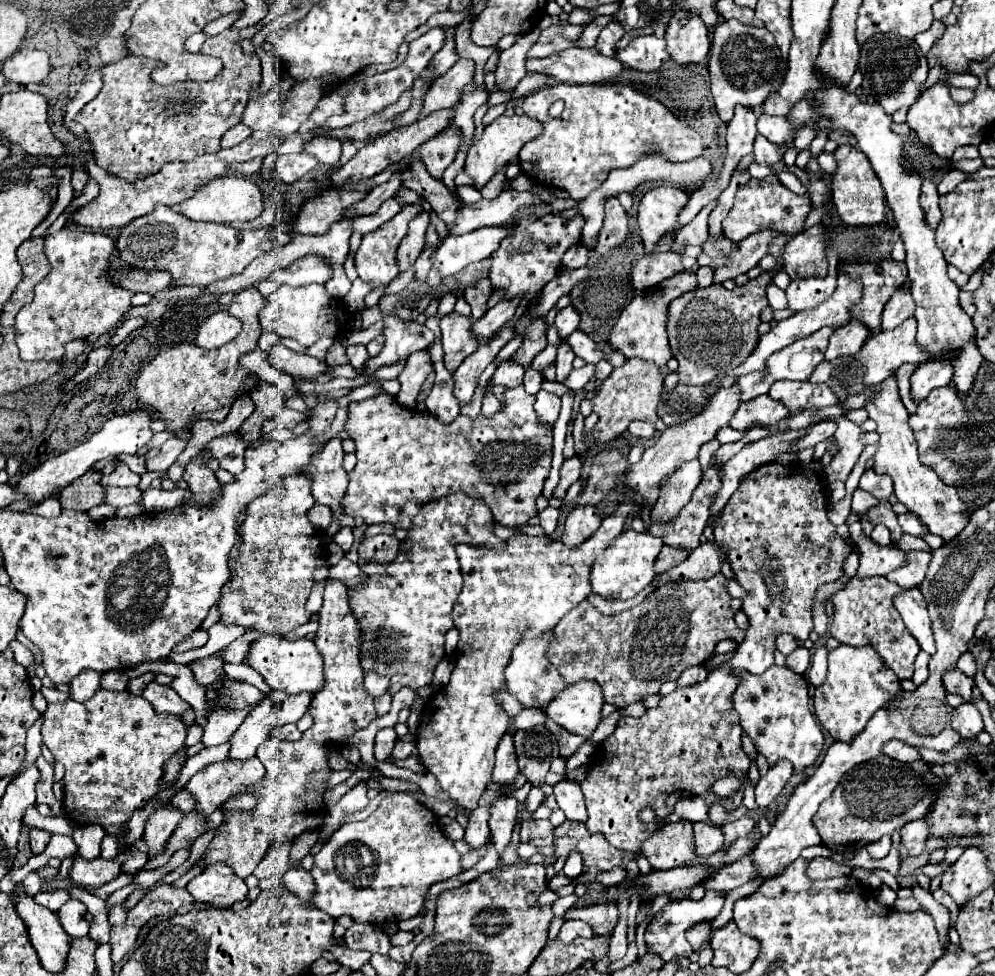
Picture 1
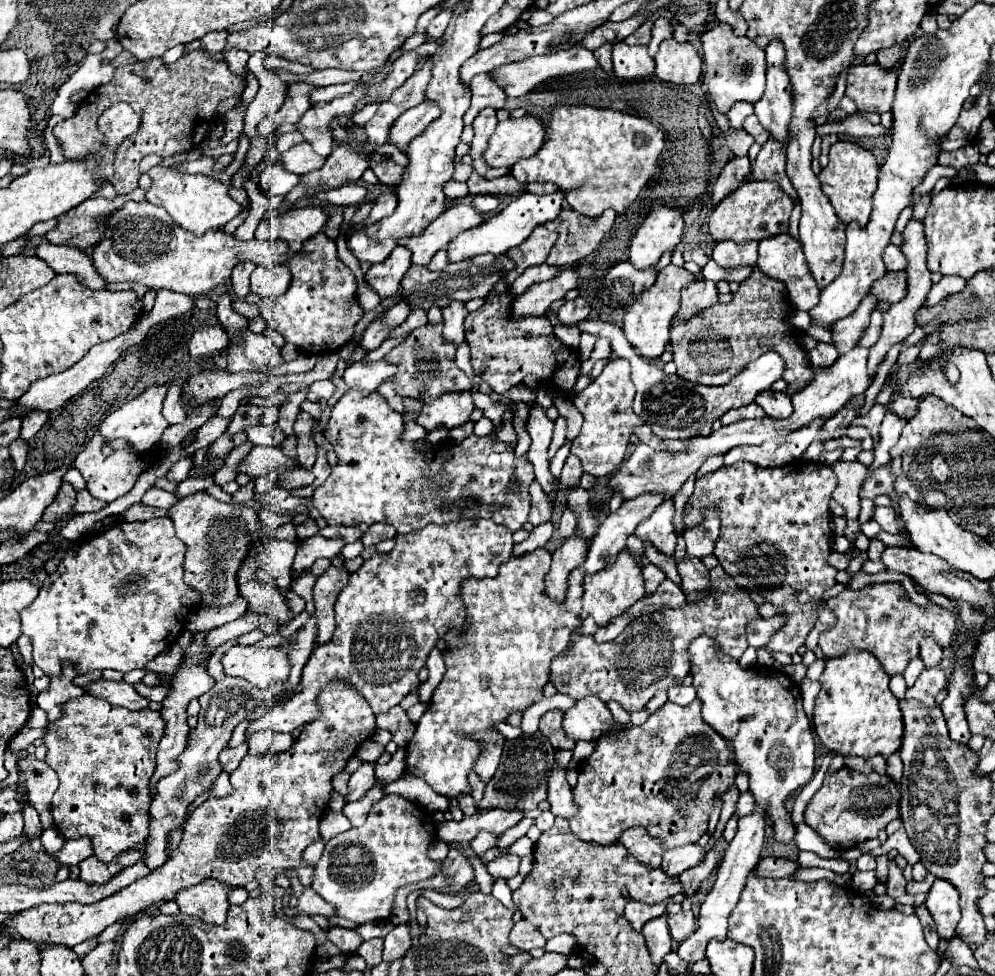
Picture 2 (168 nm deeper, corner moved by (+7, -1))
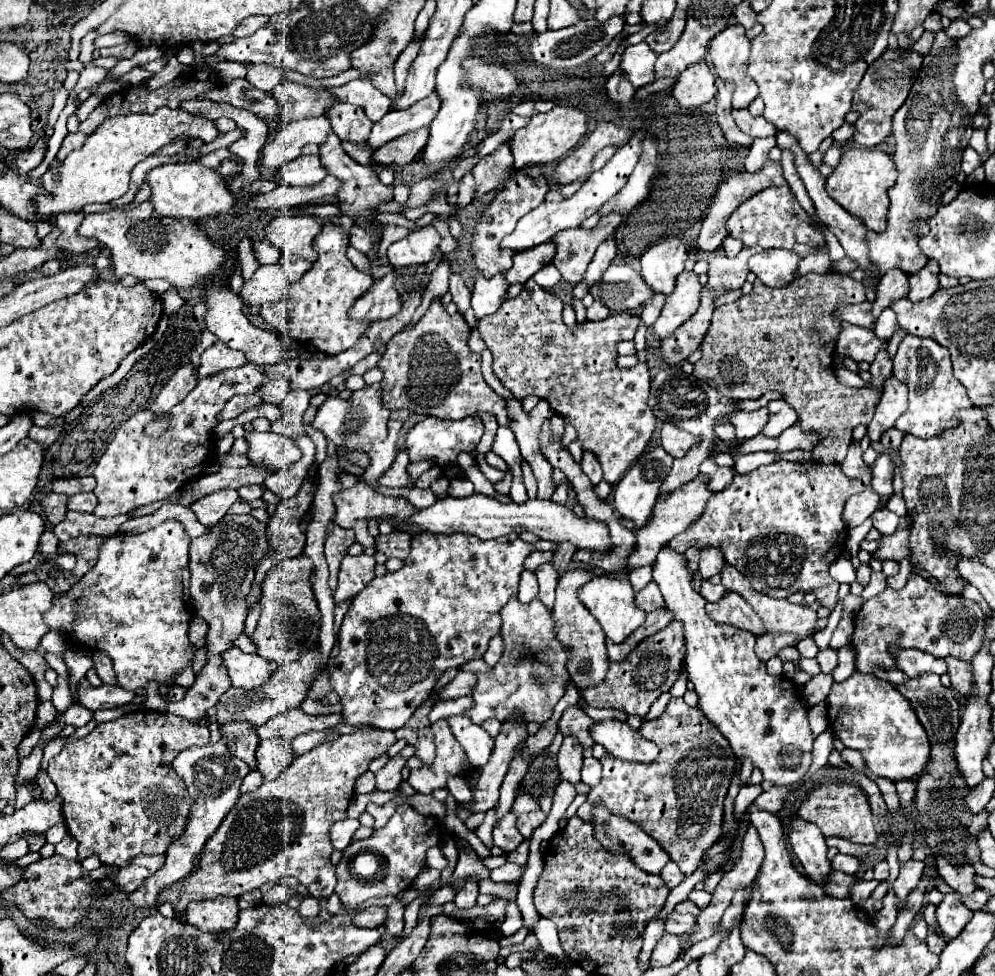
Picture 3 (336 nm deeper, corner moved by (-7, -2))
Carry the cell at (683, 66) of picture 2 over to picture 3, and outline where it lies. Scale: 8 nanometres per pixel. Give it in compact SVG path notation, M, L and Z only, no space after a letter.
M707 61L691 63L685 71L679 73L673 85L673 97L679 101L683 113L693 113L703 103L713 99L717 93L715 75Z

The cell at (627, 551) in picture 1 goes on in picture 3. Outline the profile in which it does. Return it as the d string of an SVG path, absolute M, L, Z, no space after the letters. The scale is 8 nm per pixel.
M605 573L605 575L591 579L589 583L585 583L579 589L579 599L595 615L595 619L603 627L605 635L613 643L621 643L639 625L643 625L643 619L647 617L647 613L643 609L639 609L635 603L635 591L627 579L627 573Z

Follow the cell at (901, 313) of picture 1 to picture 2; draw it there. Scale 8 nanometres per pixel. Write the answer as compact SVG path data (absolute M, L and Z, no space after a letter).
M877 310L871 314L871 324L869 324L869 328L861 334L859 346L871 348L871 346L879 340L879 336L881 336L881 318L883 318L883 314L877 312Z

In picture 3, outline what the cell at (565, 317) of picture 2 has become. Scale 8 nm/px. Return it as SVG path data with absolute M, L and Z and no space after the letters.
M595 301L591 307L587 307L587 321L601 321L605 317L609 317L609 309L603 303Z

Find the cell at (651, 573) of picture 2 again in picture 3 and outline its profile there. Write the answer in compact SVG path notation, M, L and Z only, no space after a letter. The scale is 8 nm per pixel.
M651 581L647 587L643 587L637 593L635 599L637 599L639 607L643 607L643 611L647 611L647 613L651 613L651 611L655 611L655 609L659 609L659 607L665 605L663 595L661 595L661 591L659 591L659 587L657 587L655 581Z

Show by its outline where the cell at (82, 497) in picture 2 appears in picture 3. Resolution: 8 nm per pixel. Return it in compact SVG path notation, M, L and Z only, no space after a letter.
M77 493L73 497L69 497L69 505L71 511L85 511L85 513L93 513L97 507L97 497L95 493Z

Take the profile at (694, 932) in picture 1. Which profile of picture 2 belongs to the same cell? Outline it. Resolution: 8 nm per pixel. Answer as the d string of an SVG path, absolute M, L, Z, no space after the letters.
M681 910L677 914L669 914L669 930L671 938L677 942L683 942L693 930L695 930L695 916L691 910Z

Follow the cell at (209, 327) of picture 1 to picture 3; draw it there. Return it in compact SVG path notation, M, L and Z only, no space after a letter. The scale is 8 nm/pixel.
M217 341L203 351L199 375L207 377L207 375L219 373L223 369L233 369L233 367L239 367L245 363L247 363L247 359L245 359L243 351L235 351L235 349L227 347L223 341Z

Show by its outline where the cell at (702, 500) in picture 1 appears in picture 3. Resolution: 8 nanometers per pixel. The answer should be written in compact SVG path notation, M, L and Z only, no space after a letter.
M725 591L725 595L717 603L707 603L705 609L707 615L717 623L729 623L739 629L747 629L753 635L759 635L759 631L763 631L761 619L735 591Z

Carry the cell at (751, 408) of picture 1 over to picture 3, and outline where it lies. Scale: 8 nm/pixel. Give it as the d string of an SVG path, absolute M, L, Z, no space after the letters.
M757 409L757 411L737 411L735 415L731 415L731 423L737 429L737 439L749 439L755 437L769 419L769 409Z

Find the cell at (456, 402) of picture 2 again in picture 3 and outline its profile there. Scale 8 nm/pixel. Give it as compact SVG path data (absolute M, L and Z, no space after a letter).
M477 415L467 417L463 421L443 421L443 419L437 419L437 417L427 417L427 419L419 421L409 431L405 447L409 449L411 461L433 459L437 465L455 465L457 453L459 451L471 451L473 447L477 447L481 435L483 435L483 423Z

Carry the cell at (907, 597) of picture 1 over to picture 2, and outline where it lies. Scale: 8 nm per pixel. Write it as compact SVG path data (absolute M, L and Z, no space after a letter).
M923 636L919 658L925 662L927 668L937 668L937 666L941 666L943 650L937 646L937 642L931 636Z

